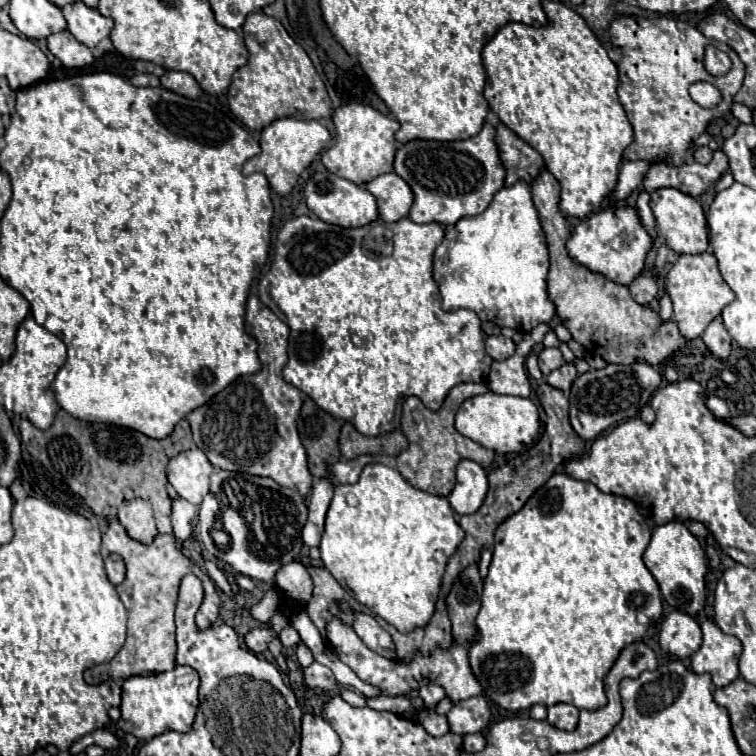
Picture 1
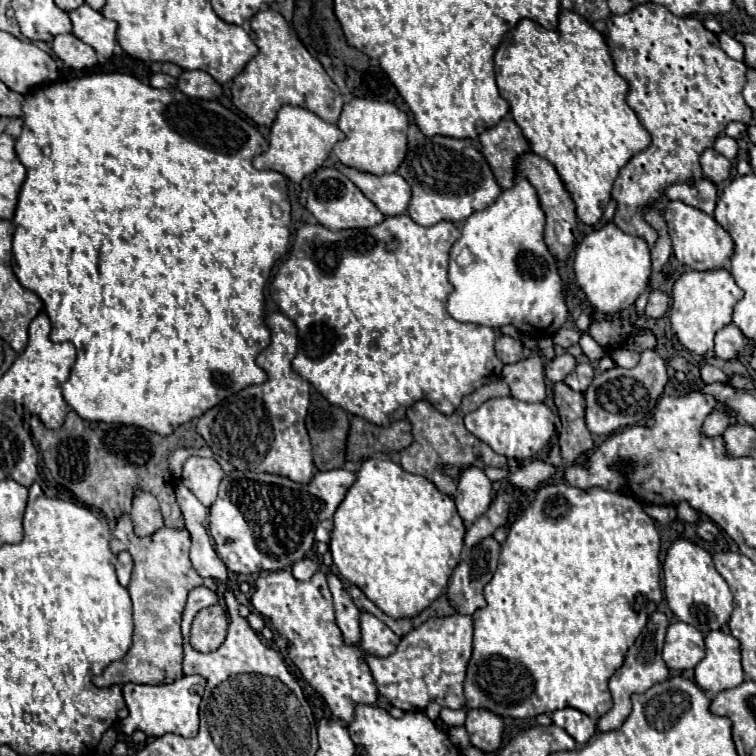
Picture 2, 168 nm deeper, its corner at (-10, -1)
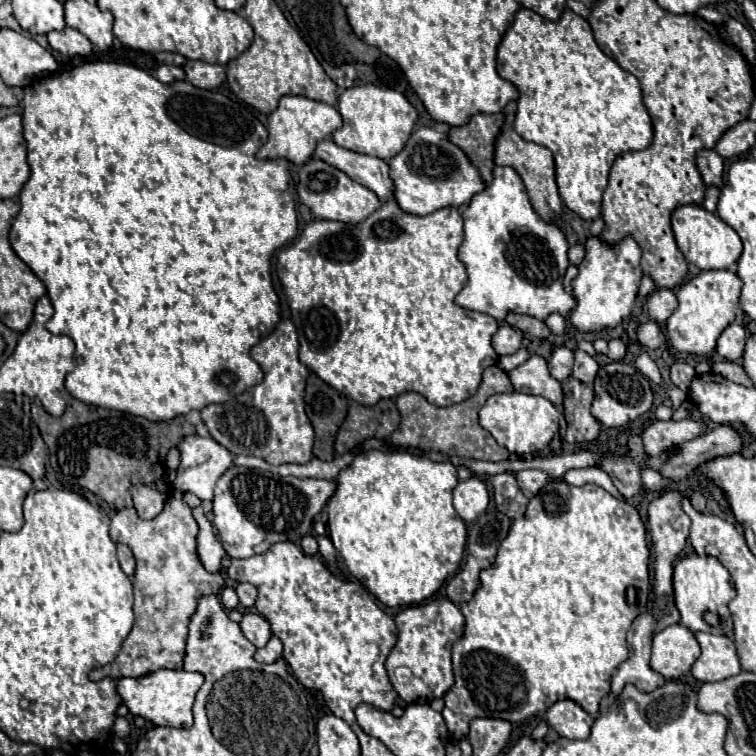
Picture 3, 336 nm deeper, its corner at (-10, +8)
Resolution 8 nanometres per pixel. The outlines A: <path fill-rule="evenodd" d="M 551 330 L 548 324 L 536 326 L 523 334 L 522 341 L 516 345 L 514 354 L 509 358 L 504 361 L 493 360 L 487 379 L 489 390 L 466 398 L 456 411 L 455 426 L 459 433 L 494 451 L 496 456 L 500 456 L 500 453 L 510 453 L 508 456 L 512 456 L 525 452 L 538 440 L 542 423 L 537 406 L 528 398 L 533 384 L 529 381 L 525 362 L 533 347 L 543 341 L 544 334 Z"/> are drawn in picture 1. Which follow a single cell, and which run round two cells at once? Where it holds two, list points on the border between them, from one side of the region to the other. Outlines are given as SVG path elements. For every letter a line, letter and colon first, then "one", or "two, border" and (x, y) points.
A: two, border (488, 390), (520, 395), (527, 398)

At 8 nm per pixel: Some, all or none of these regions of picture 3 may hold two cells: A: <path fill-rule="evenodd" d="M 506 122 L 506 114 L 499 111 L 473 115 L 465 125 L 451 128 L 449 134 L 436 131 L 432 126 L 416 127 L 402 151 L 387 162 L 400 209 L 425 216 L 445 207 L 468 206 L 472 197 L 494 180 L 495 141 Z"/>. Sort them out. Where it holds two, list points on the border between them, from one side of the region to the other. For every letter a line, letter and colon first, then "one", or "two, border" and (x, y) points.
A: two, border (449, 134), (449, 138), (467, 156), (487, 183)

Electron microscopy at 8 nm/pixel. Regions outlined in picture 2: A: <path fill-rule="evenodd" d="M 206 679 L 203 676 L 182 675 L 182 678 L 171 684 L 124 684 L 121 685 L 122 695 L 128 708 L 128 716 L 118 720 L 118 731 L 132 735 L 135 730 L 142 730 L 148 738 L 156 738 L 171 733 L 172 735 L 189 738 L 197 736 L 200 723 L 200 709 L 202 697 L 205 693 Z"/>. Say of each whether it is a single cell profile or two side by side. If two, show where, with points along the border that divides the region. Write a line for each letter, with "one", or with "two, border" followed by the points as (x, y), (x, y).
A: one

